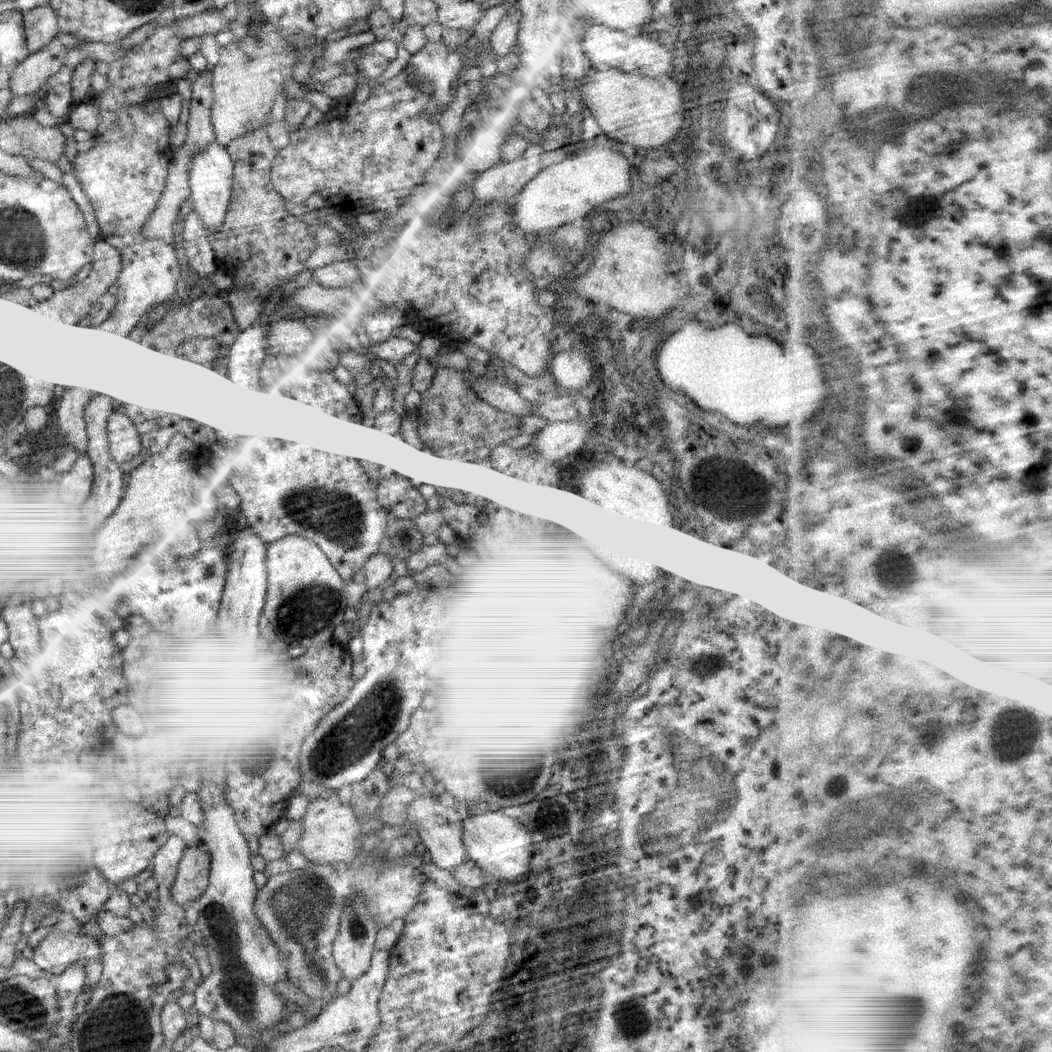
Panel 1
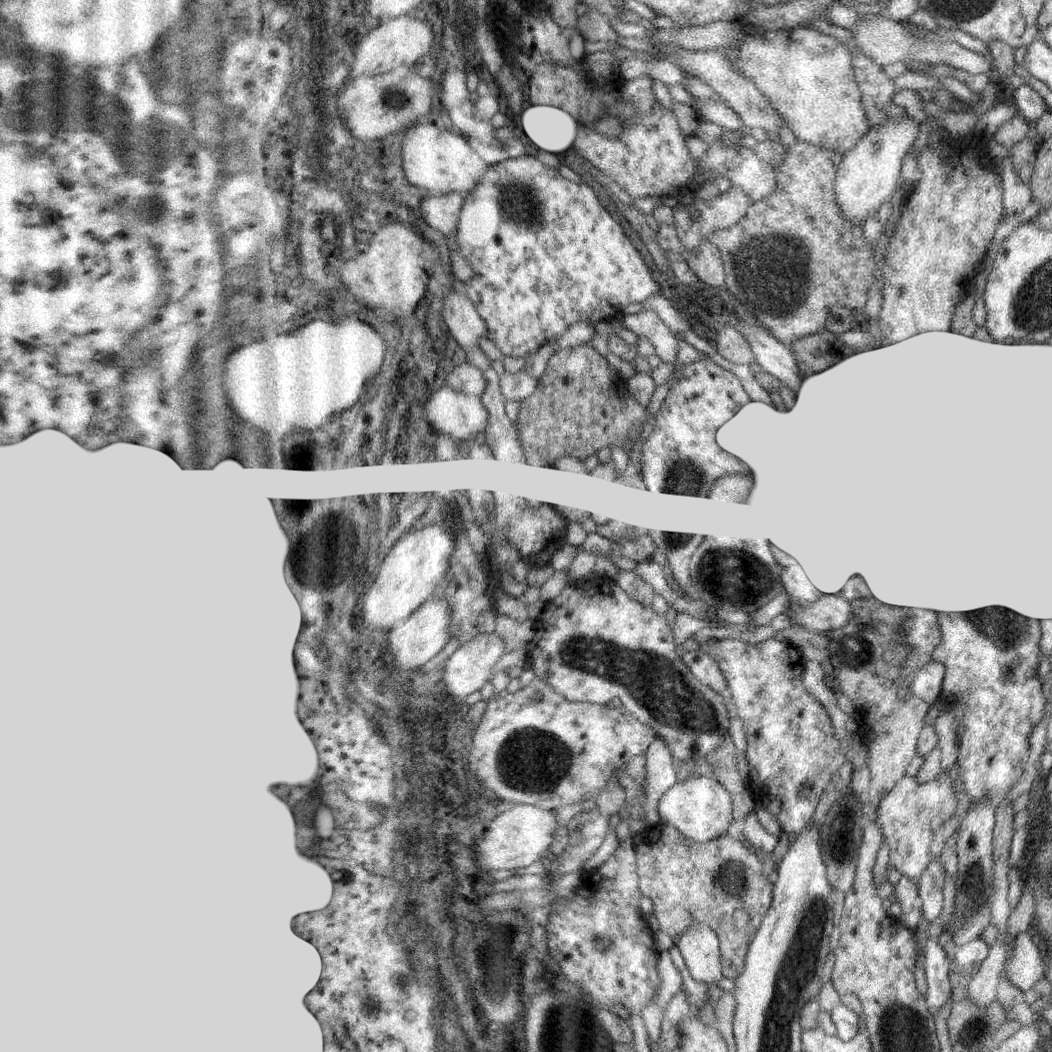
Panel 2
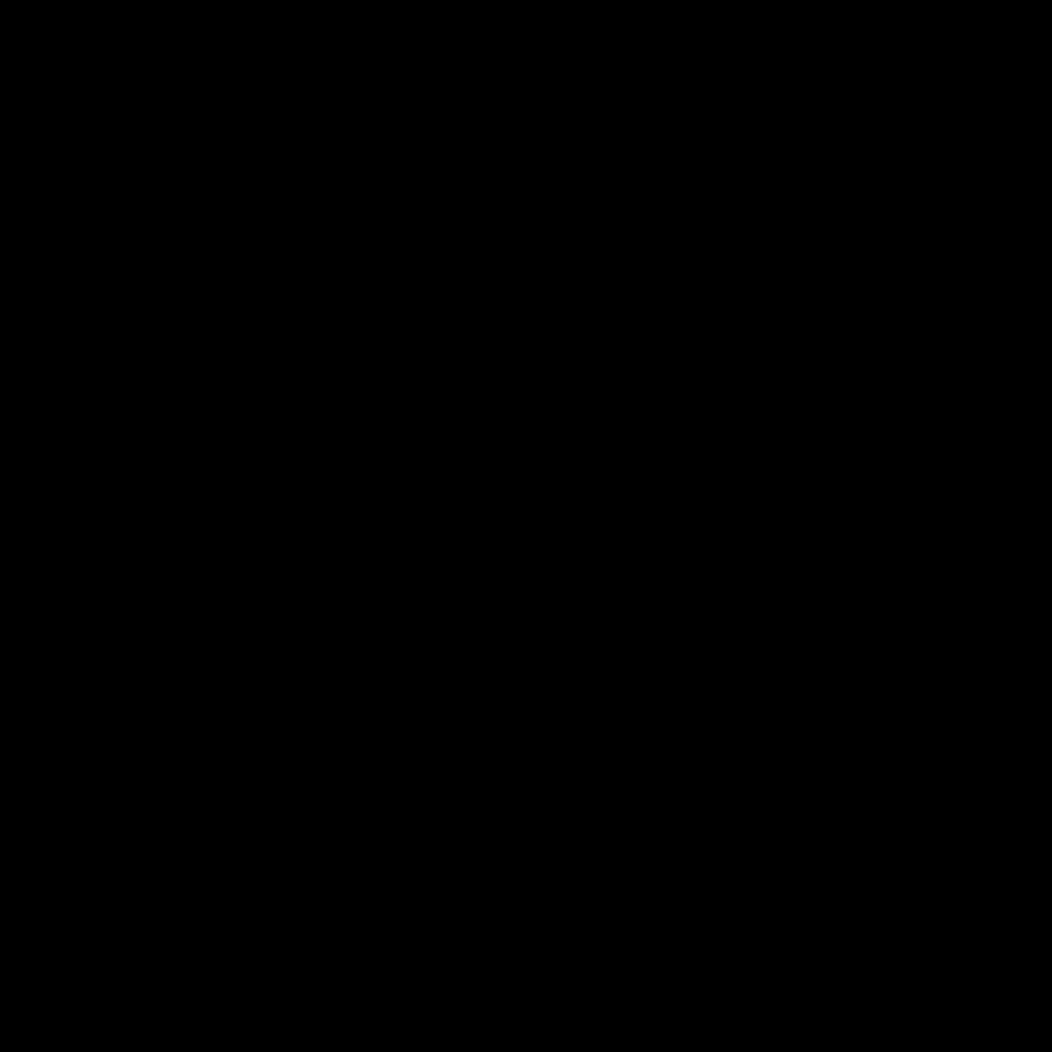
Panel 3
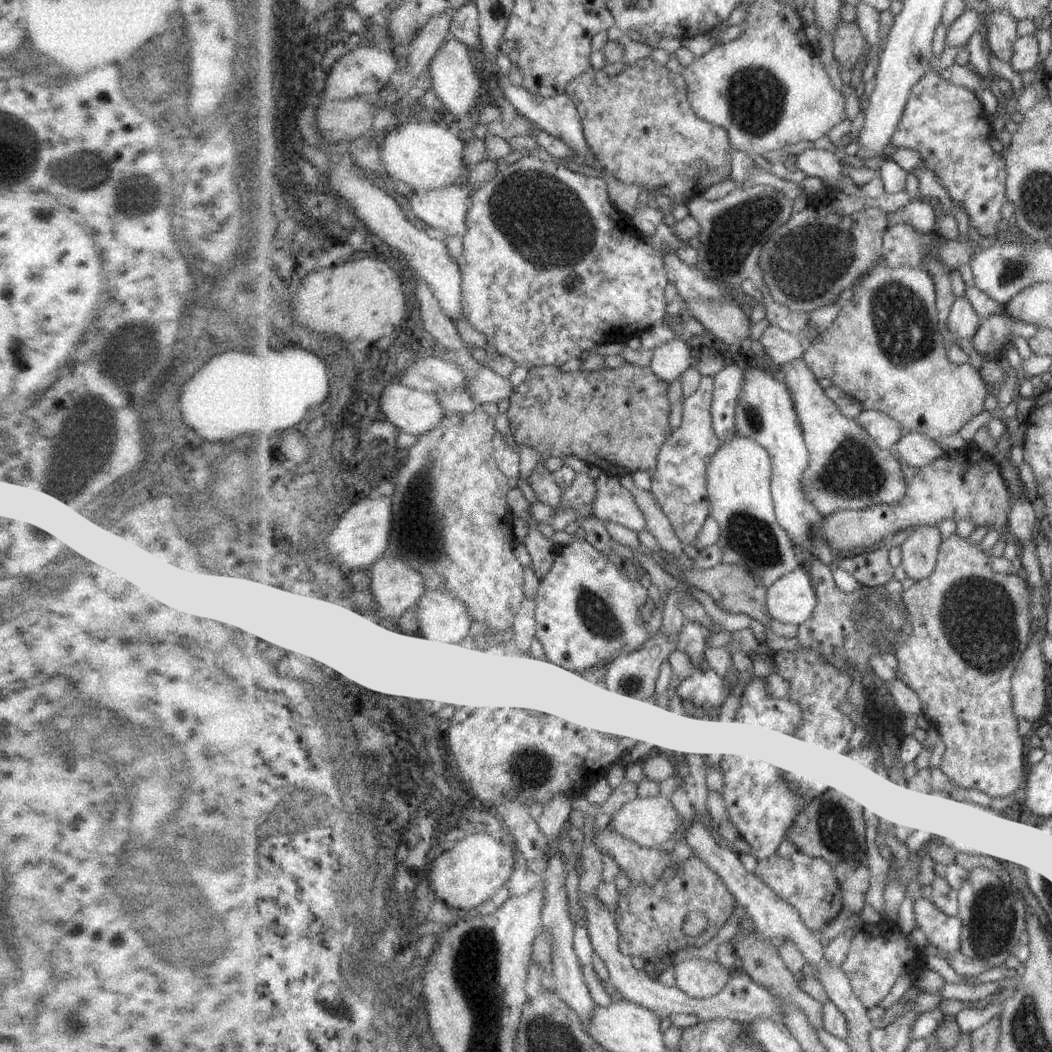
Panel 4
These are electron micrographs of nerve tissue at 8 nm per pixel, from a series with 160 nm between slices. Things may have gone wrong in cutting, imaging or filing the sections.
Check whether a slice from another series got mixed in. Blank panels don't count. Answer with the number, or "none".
none

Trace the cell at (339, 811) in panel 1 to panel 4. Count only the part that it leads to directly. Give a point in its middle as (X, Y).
(649, 822)

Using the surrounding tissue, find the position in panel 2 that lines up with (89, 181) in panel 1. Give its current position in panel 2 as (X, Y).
(993, 213)

